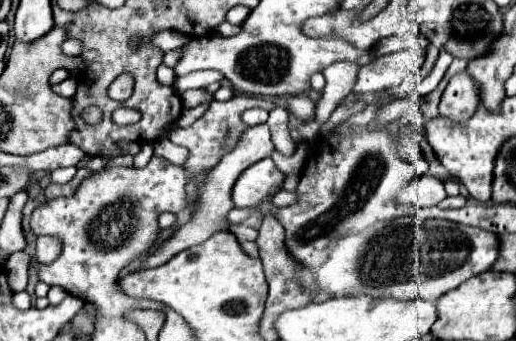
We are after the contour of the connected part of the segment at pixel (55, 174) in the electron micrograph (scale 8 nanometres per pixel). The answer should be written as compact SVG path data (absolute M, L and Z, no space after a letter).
M69 166L69 168L57 168L51 172L51 182L57 182L57 184L65 184L69 182L73 176L75 176L77 168L75 166Z

